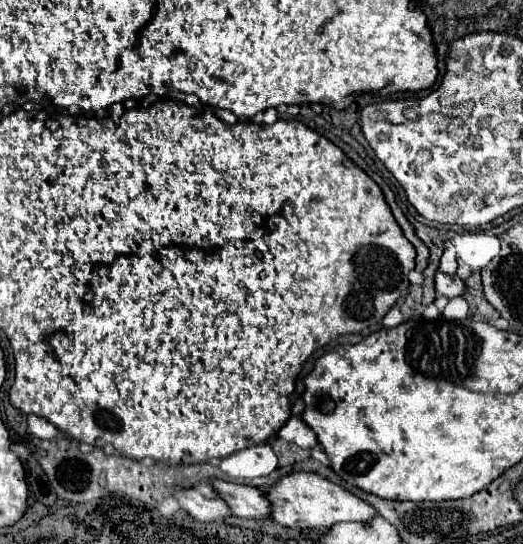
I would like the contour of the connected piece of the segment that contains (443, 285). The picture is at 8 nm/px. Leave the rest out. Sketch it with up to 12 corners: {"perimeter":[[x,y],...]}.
{"perimeter":[[437,272],[435,290],[447,298],[465,294],[459,276]]}

